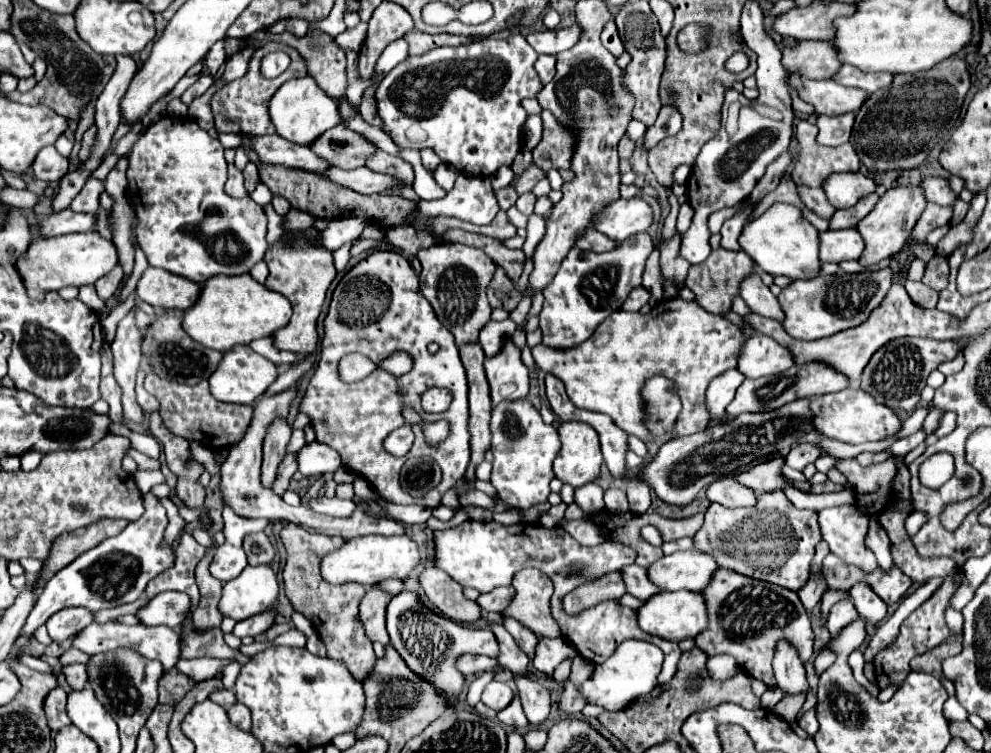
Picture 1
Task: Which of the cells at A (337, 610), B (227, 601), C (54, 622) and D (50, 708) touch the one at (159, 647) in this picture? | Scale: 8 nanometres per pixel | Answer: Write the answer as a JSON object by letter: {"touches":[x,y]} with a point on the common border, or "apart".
{"A":"apart","B":"apart","C":{"touches":[81,629]},"D":"apart"}

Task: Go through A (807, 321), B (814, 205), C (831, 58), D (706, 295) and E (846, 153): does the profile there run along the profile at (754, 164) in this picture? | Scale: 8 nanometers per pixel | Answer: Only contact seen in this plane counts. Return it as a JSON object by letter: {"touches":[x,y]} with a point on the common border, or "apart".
{"A":"apart","B":"apart","C":{"touches":[781,61]},"D":{"touches":[704,260]},"E":{"touches":[794,128]}}

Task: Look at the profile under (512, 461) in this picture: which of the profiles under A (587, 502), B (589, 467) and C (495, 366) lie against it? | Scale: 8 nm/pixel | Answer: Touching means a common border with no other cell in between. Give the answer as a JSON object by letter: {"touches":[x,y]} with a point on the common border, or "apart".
{"A":"apart","B":{"touches":[557,453]},"C":{"touches":[509,399]}}

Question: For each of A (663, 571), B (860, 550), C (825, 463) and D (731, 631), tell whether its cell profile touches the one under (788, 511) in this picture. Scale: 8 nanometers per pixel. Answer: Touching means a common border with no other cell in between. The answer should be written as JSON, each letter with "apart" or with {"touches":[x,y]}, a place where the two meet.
{"A":{"touches":[709,554]},"B":{"touches":[819,525]},"C":"apart","D":{"touches":[758,579]}}

